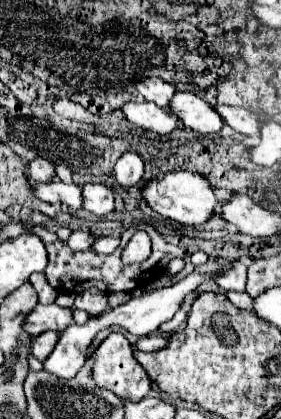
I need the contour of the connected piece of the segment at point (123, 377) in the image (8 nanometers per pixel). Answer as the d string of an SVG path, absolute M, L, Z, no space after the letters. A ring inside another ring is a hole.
M110 333L90 351L92 379L98 387L110 389L120 399L140 401L148 395L152 381L138 361L124 361L124 335Z

